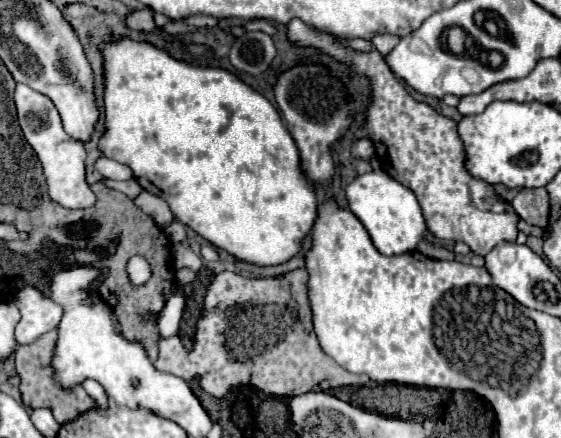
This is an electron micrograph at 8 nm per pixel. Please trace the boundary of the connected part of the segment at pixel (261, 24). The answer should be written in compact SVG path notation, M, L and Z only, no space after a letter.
M262 19L252 20L244 27L247 31L263 31L269 35L274 35L277 31L276 27L274 27L270 22Z

